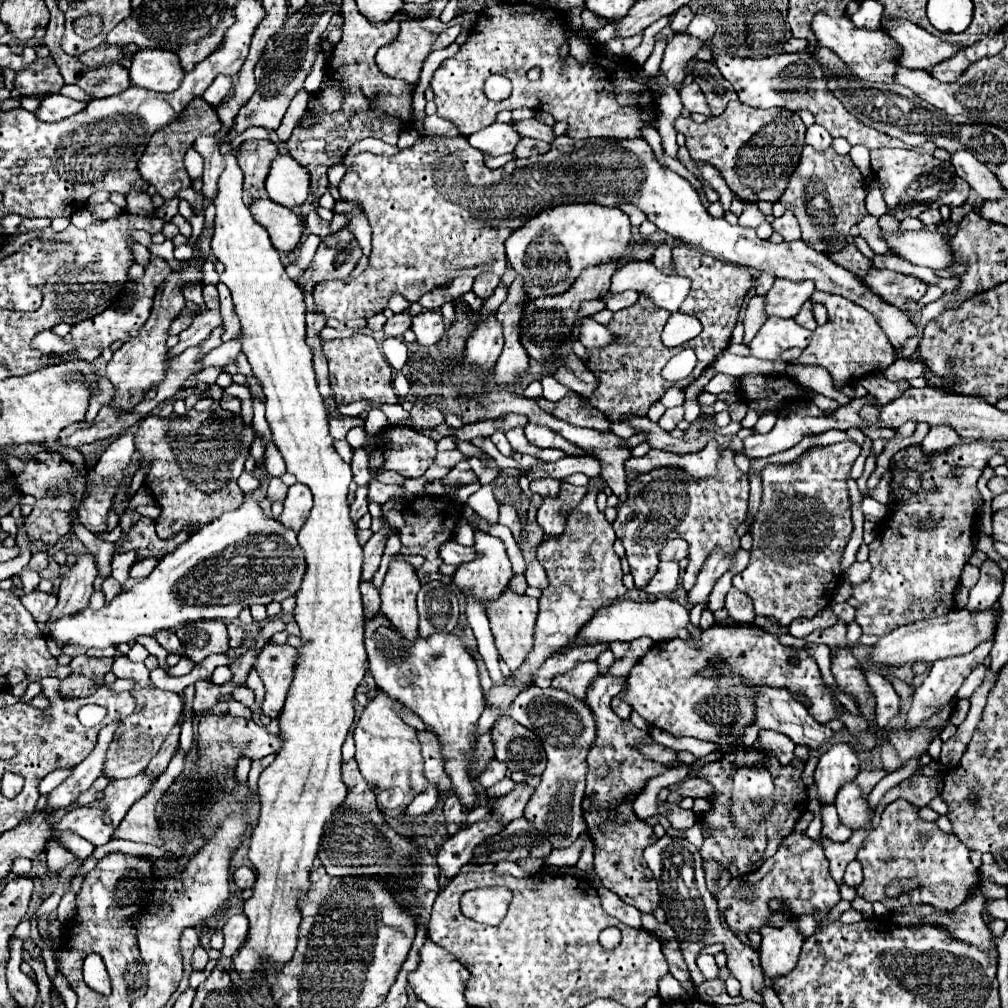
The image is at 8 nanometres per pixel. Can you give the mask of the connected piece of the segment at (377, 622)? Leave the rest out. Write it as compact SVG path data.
M381 612L365 620L363 634L369 656L369 672L375 678L377 688L407 704L419 718L423 718L427 728L441 738L445 772L453 782L453 790L463 806L473 806L475 784L469 776L469 760L473 758L475 740L471 734L485 710L475 658L467 652L461 638L451 632L407 640Z

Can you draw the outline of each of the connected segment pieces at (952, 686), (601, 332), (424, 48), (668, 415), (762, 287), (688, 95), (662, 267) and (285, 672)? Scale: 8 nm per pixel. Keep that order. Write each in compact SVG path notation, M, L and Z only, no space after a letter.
M991 636L987 642L981 642L977 648L973 648L973 652L967 652L967 654L961 654L961 656L955 656L955 658L941 658L941 660L935 660L927 678L923 680L923 684L915 690L915 696L913 696L913 704L909 708L909 714L907 714L907 720L911 720L911 724L919 724L919 720L927 720L927 716L931 716L929 712L933 712L939 704L945 704L947 700L951 700L951 696L957 694L959 686L963 684L963 680L971 674L971 670L979 664L983 664L983 660L989 656L991 648L993 648L993 642L995 642L995 636Z
M583 318L581 332L579 332L579 342L587 350L601 350L601 348L609 346L611 342L615 342L615 336L611 334L611 330L607 326L595 322L593 318Z
M403 20L401 22L401 30L399 30L399 36L387 46L387 48L381 48L377 52L377 64L379 64L379 70L383 74L389 74L389 76L395 76L395 78L401 78L401 80L407 80L407 82L417 82L419 80L419 72L421 72L421 66L427 58L429 52L437 50L437 48L445 48L449 46L451 42L455 42L455 38L459 36L461 32L461 24L455 24L455 26L449 26L447 30L435 34L435 32L429 32L421 26L421 20Z
M677 406L677 408L671 408L671 410L667 410L663 416L661 416L661 420L659 420L659 426L663 428L663 430L673 430L675 426L677 426L677 422L683 418L683 406Z
M761 272L759 278L755 280L755 290L757 290L757 294L765 294L765 292L773 286L773 282L775 282L775 276L773 276L773 274Z
M697 82L683 84L681 90L679 90L679 96L681 96L683 108L689 110L691 114L693 114L693 112L699 112L699 114L703 114L703 116L707 116L707 118L713 116L711 110L709 110L709 106L707 106L707 102L705 102L705 96L703 96L701 88L697 86Z
M663 244L655 250L652 263L654 266L665 275L672 275L675 272L675 267L672 263L672 250Z
M269 642L259 658L257 658L257 670L265 684L267 696L263 700L263 714L269 718L277 718L285 696L293 682L293 670L299 660L299 650L289 644L273 644Z

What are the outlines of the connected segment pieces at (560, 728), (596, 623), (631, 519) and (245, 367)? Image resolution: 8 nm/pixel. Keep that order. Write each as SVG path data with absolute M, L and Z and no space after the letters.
M531 686L525 688L513 700L511 708L507 710L507 716L515 718L525 728L537 732L547 754L547 768L541 774L539 788L535 790L525 808L525 818L543 836L553 834L579 836L581 832L587 830L581 812L581 800L585 794L585 774L587 774L585 758L597 738L597 720L593 710L585 704L585 700L579 700L559 688Z
M657 598L649 602L633 602L633 600L617 600L615 604L601 608L593 620L587 622L587 626L581 628L575 644L579 640L601 640L601 642L613 642L613 640L623 640L631 642L635 638L649 636L655 642L663 640L673 640L677 638L677 630L689 626L689 612L683 604L671 600L671 598Z
M721 448L717 476L711 478L697 480L685 474L683 468L669 466L665 468L665 480L641 482L637 480L637 476L629 480L627 500L619 506L613 528L627 550L627 560L637 590L643 590L647 582L655 576L659 548L663 548L663 544L671 538L683 538L689 544L689 564L685 568L683 580L685 590L693 588L699 570L711 552L721 550L725 554L735 554L739 550L739 538L735 530L747 516L749 482L747 474L743 474L735 466L733 458L735 452L731 448Z
M241 353L237 356L236 364L234 365L225 365L222 367L222 372L229 373L231 375L241 373L245 376L250 376L252 373L252 368L245 356L245 354Z

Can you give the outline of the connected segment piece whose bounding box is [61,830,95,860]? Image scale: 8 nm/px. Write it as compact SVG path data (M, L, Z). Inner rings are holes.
M65 830L63 832L63 836L61 836L61 840L63 840L63 846L65 848L69 848L69 852L73 852L75 856L79 856L79 858L89 858L91 856L91 852L93 852L93 844L91 842L87 842L87 840L83 840L81 836L75 836L73 832L69 832L69 830Z

